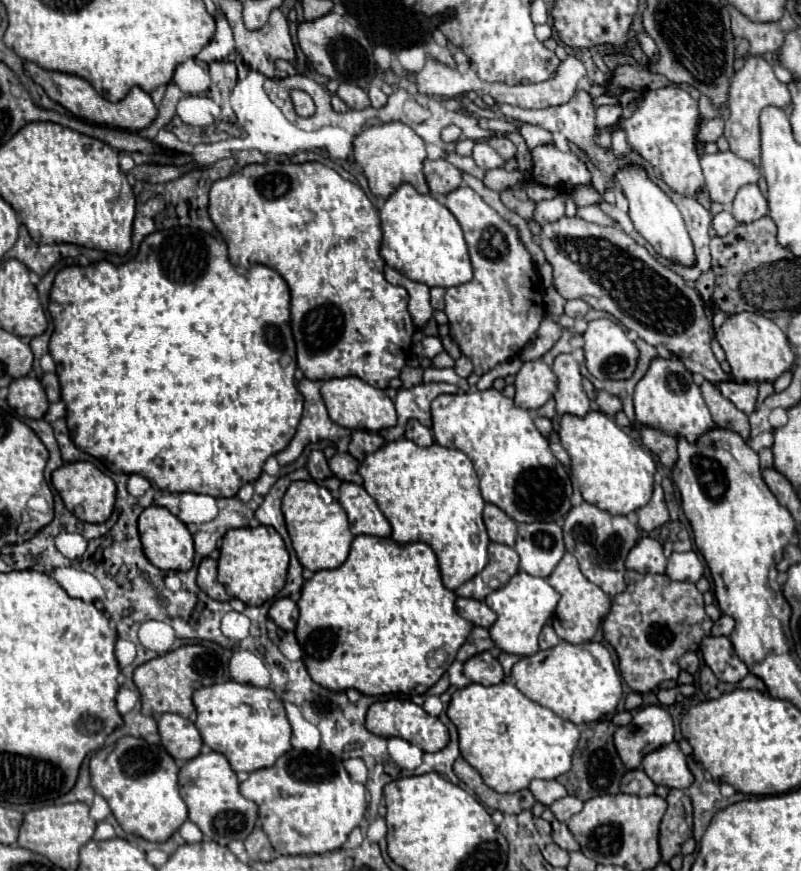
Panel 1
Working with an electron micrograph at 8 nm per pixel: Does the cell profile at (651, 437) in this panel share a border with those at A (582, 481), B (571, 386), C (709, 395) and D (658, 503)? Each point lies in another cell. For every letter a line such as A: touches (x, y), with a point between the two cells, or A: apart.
A: touches (648, 450)
B: apart
C: apart
D: apart

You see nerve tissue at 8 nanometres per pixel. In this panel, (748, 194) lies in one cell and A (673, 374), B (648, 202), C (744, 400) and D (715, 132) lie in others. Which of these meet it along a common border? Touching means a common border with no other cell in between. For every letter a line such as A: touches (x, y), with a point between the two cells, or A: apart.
A: apart
B: apart
C: apart
D: apart

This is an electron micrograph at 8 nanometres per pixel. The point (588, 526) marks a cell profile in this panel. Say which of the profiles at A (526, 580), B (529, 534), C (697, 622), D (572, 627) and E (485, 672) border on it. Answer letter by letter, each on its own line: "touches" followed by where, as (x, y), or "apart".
A: apart
B: touches (563, 538)
C: touches (625, 585)
D: touches (587, 577)
E: apart

